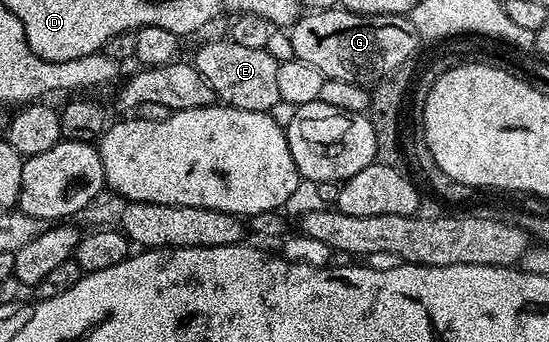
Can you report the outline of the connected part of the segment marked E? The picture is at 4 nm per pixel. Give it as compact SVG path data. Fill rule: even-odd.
M206 42L192 57L192 65L212 88L215 99L223 106L231 106L237 110L251 110L252 112L269 112L280 99L280 92L276 85L276 68L279 59L273 58L266 50L258 46L245 46L242 42Z

